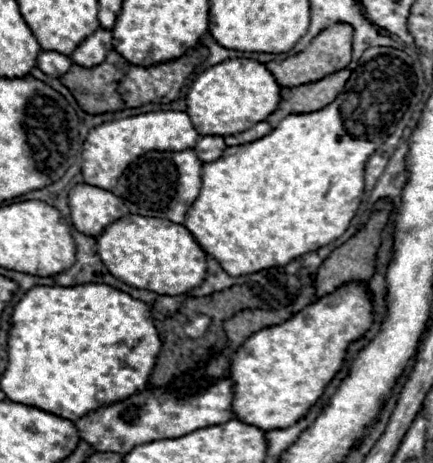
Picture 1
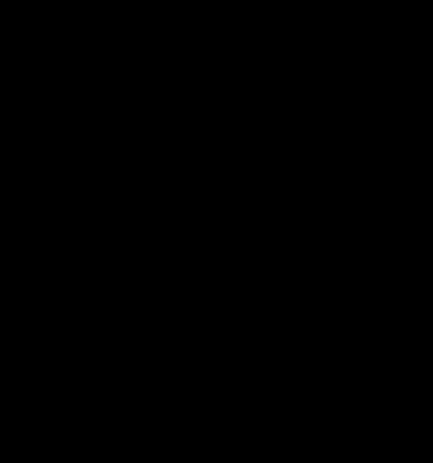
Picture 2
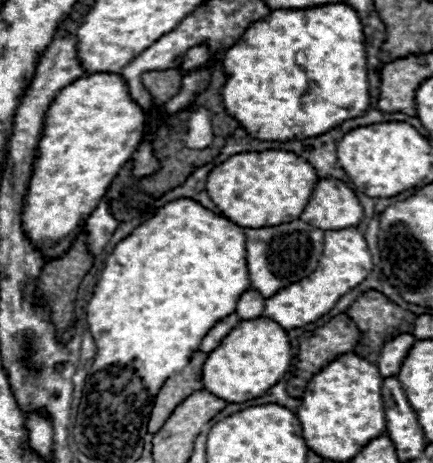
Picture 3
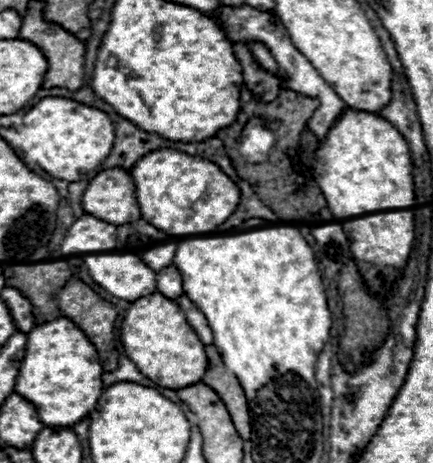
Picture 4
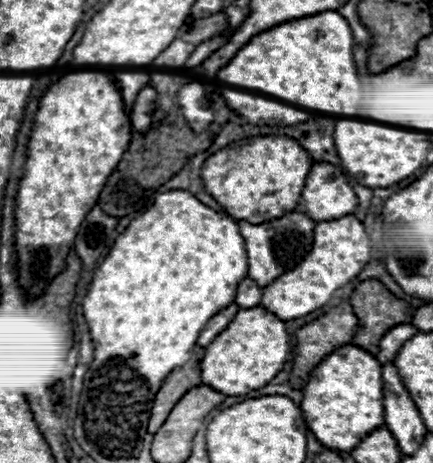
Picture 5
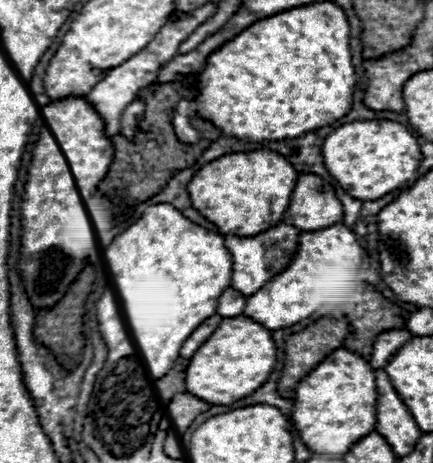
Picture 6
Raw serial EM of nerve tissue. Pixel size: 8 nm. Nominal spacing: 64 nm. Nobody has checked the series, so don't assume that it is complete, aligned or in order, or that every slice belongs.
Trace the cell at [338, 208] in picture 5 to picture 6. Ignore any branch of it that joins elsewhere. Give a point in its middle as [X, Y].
[314, 206]

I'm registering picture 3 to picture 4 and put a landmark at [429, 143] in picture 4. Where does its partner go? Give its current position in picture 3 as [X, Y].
[24, 99]

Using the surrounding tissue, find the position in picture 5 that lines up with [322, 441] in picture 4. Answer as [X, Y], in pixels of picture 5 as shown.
[76, 418]

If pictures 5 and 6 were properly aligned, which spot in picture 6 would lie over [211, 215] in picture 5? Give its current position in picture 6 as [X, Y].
[199, 228]

